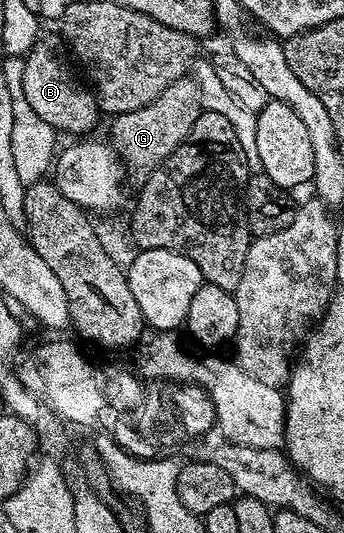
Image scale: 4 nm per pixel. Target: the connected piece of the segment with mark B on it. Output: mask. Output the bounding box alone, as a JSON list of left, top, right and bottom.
[21,40,100,136]

